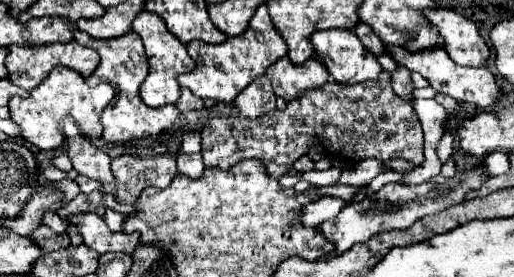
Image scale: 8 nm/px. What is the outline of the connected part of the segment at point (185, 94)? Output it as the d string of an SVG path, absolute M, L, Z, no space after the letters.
M187 87L181 89L181 97L179 97L179 101L177 101L177 109L179 109L181 113L185 113L185 111L197 111L197 109L209 109L209 107L213 107L213 105L215 105L213 101L197 99Z

